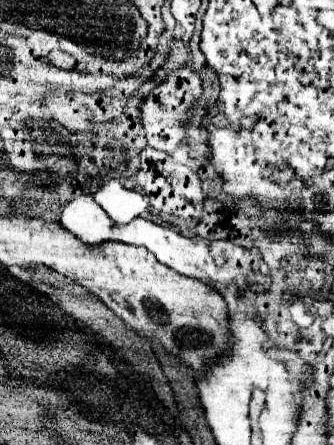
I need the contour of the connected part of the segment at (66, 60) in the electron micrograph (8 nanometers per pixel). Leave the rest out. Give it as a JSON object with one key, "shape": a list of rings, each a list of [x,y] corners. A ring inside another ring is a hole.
{"shape":[[[52,51],[52,53],[48,55],[48,63],[56,65],[56,67],[62,67],[62,69],[72,69],[76,61],[74,61],[74,57],[70,57],[70,55],[64,53],[64,51]]]}

